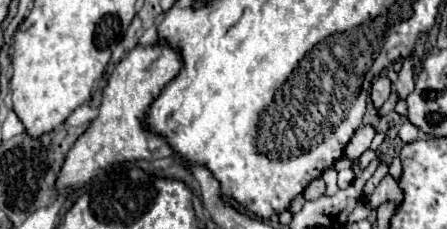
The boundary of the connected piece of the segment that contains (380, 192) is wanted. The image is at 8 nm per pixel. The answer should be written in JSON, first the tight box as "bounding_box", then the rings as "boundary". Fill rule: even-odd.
{"bounding_box":[366,174,403,210],"boundary":[[[390,174],[376,186],[376,190],[372,192],[372,196],[368,198],[366,204],[368,204],[370,210],[376,210],[386,200],[396,200],[398,203],[401,203],[403,200],[403,193]]]}

